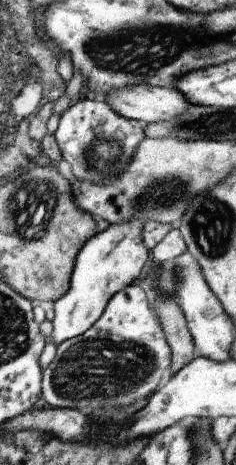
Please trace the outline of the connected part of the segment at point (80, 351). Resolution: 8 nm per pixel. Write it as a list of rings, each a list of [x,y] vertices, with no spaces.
[[[127,285],[114,294],[104,308],[100,319],[78,337],[70,338],[56,345],[57,352],[54,359],[41,370],[42,396],[52,408],[74,408],[102,410],[120,403],[120,408],[132,405],[136,401],[146,399],[154,393],[160,385],[171,364],[171,349],[163,327],[151,305],[151,297],[144,285]]]

